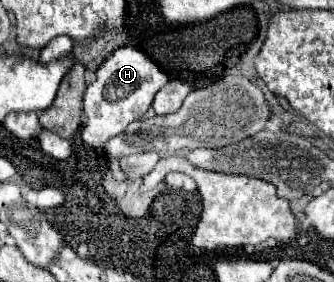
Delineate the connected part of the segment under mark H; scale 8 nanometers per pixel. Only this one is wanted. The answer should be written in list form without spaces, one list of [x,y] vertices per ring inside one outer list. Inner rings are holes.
[[[133,46],[117,48],[105,62],[97,68],[97,78],[87,86],[83,98],[83,110],[87,114],[87,124],[81,130],[81,138],[91,148],[103,148],[113,136],[123,134],[125,128],[139,120],[153,104],[155,94],[169,82],[169,76],[157,68],[143,52]]]

